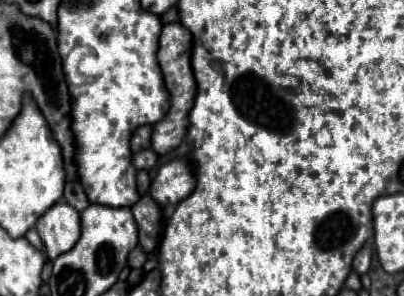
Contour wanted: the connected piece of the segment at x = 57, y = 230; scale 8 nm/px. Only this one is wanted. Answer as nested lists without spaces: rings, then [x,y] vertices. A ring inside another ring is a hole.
[[[56,203],[36,221],[36,231],[46,247],[46,255],[56,259],[76,245],[80,237],[80,215],[72,205]]]

